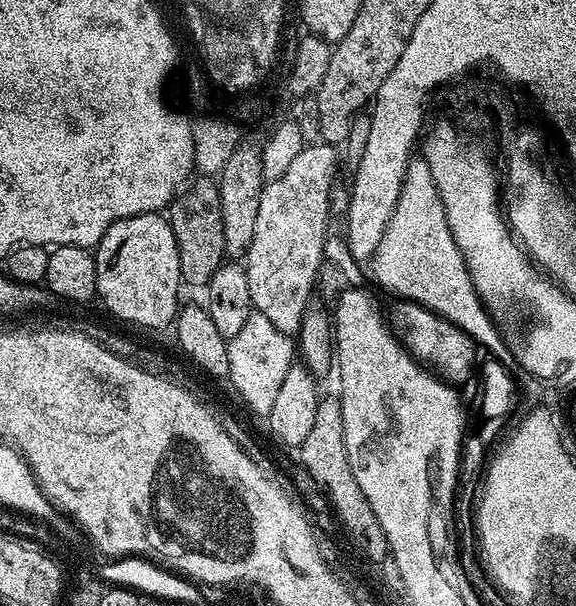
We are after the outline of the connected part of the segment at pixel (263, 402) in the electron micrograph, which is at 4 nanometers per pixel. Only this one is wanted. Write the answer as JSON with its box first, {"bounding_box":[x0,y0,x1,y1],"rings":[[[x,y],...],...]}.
{"bounding_box":[228,311,295,418],"rings":[[[253,311],[243,324],[242,331],[231,338],[228,346],[229,382],[247,404],[246,409],[261,418],[268,417],[276,393],[282,387],[283,378],[295,358],[294,341],[284,332],[271,324],[263,314]]]}

